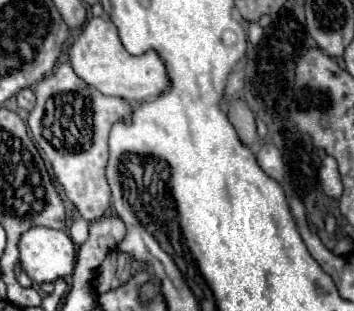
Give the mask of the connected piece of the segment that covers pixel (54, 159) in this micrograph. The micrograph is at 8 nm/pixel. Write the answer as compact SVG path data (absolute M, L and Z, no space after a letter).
M60 64L52 76L46 76L36 84L34 92L36 92L36 106L28 114L28 128L32 138L38 142L38 146L44 150L46 158L50 160L56 182L62 186L66 198L78 206L80 214L86 216L88 222L94 218L102 218L110 206L110 186L104 176L104 168L108 162L108 132L116 120L128 118L130 104L126 104L122 98L100 94L96 88L82 82L74 74L70 64Z

